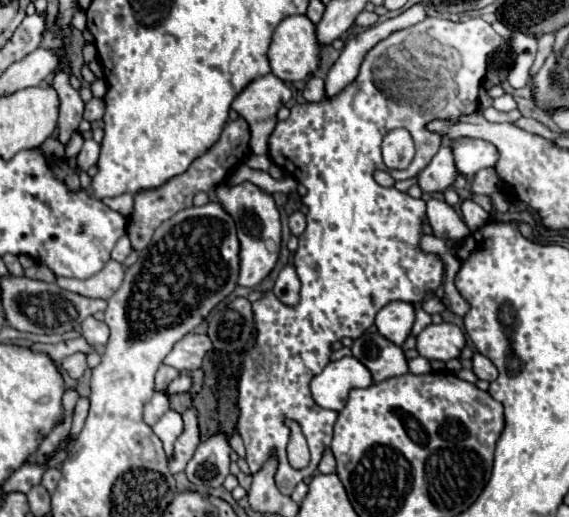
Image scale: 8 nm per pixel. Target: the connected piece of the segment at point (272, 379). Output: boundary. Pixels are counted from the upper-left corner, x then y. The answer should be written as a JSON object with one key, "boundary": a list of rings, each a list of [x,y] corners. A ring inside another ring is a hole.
{"boundary":[[[429,17],[423,23],[397,31],[387,39],[379,41],[365,55],[359,67],[359,75],[351,85],[347,85],[331,99],[291,107],[291,115],[285,121],[277,121],[273,133],[269,135],[269,155],[273,163],[285,167],[289,175],[305,185],[309,191],[303,197],[303,203],[309,207],[307,229],[299,237],[299,249],[293,255],[293,265],[301,281],[301,301],[295,307],[287,307],[279,303],[279,299],[275,299],[271,291],[267,291],[263,299],[253,303],[259,335],[255,347],[245,353],[243,361],[243,373],[239,381],[241,413],[237,427],[247,449],[247,463],[251,473],[259,471],[259,467],[267,461],[269,451],[275,449],[275,455],[279,459],[275,483],[283,495],[291,495],[299,481],[305,481],[315,473],[323,447],[327,447],[333,439],[337,413],[319,407],[309,391],[311,379],[329,363],[331,343],[343,337],[357,339],[359,335],[363,335],[373,325],[379,309],[387,303],[405,301],[417,305],[425,299],[429,291],[435,291],[443,283],[445,267],[441,259],[433,253],[423,253],[419,249],[425,201],[413,199],[397,189],[377,185],[373,179],[373,171],[385,169],[387,173],[391,173],[393,179],[411,179],[419,171],[423,171],[441,145],[439,135],[427,131],[425,125],[437,117],[455,119],[455,115],[471,113],[477,109],[479,83],[485,77],[489,53],[495,52],[499,45],[501,37],[481,17],[457,23]],[[395,127],[403,127],[411,133],[417,151],[417,157],[413,157],[411,165],[403,171],[389,171],[381,159],[381,139]],[[285,417],[297,421],[307,439],[311,461],[305,469],[293,469],[287,461],[285,449],[291,431],[283,425]]]}

